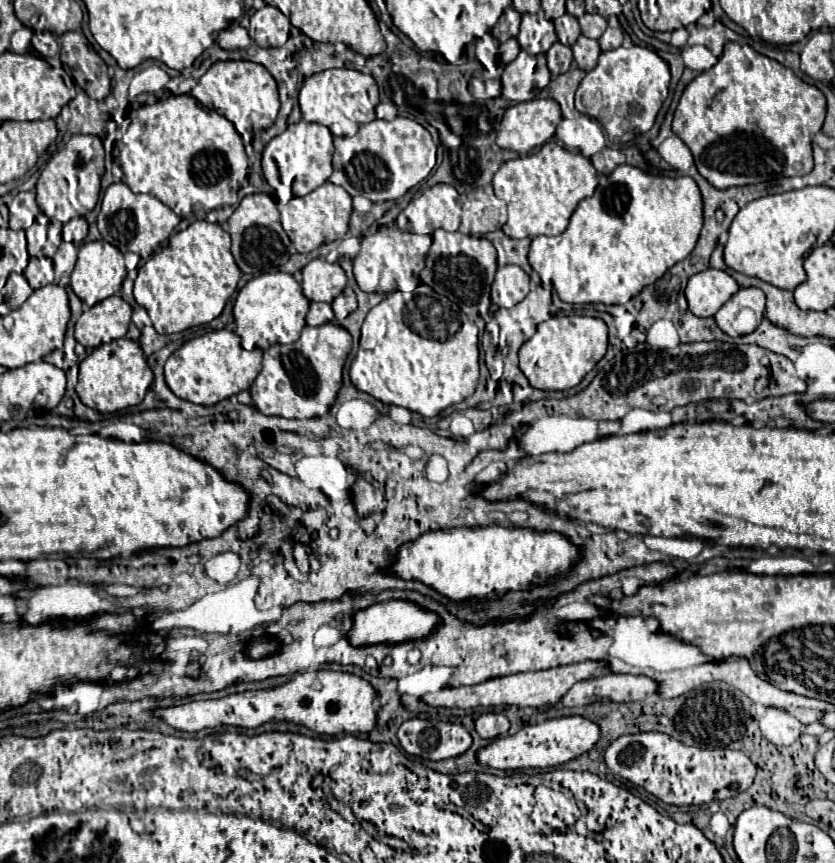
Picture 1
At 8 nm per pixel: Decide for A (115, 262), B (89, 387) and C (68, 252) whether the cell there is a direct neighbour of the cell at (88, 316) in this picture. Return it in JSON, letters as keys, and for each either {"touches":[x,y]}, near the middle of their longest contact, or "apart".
{"A":{"touches":[102,300]},"B":{"touches":[106,342]},"C":"apart"}

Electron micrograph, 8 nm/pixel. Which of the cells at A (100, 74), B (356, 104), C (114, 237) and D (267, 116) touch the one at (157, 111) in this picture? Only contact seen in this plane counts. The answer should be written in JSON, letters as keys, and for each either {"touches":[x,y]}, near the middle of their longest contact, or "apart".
{"A":"apart","B":"apart","C":{"touches":[152,196]},"D":{"touches":[219,114]}}

